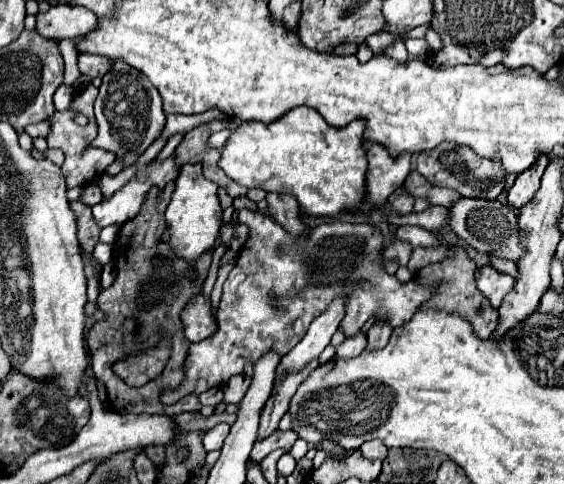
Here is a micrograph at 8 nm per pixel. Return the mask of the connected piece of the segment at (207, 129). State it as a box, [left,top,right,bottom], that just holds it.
[175,117,247,199]

